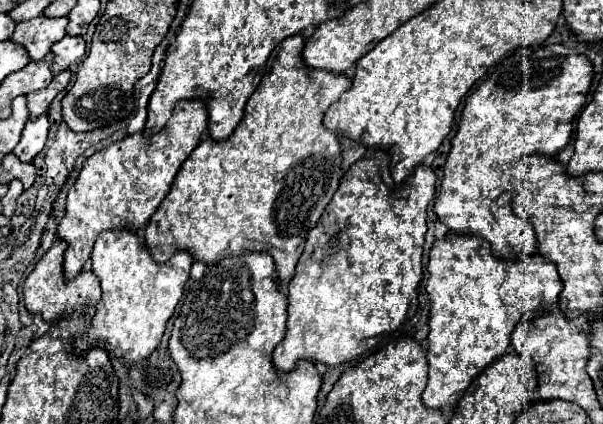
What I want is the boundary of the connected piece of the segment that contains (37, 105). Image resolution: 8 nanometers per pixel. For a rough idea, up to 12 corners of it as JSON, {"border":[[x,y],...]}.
{"border":[[70,70],[60,72],[52,82],[30,92],[30,118],[48,112],[50,102],[68,86]]}

